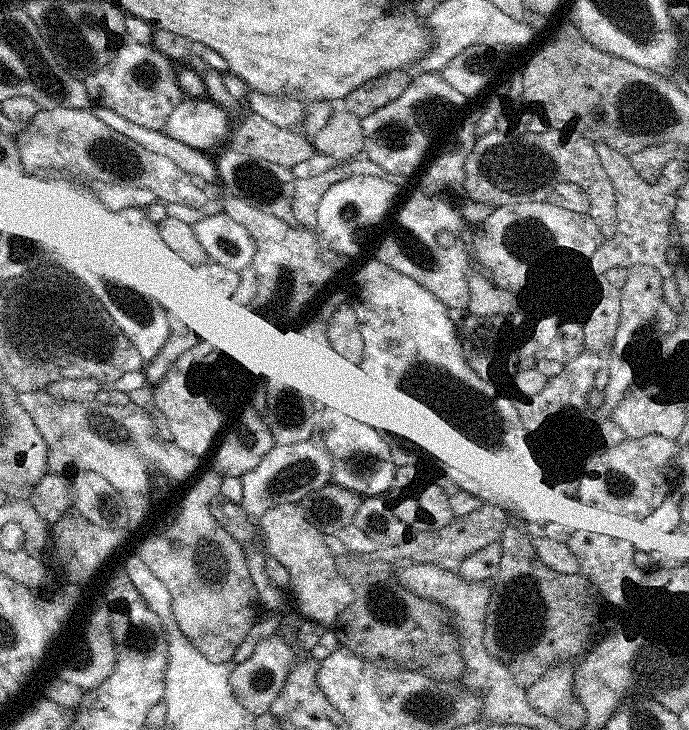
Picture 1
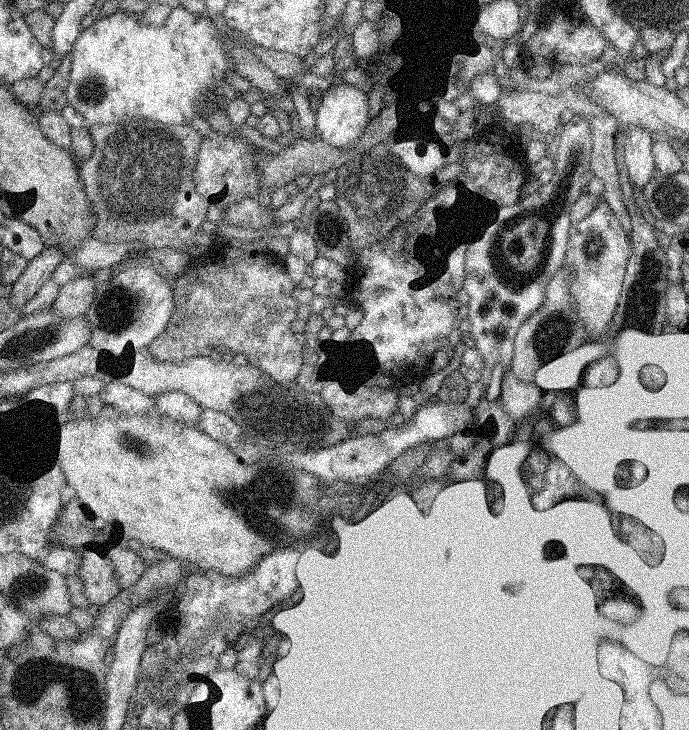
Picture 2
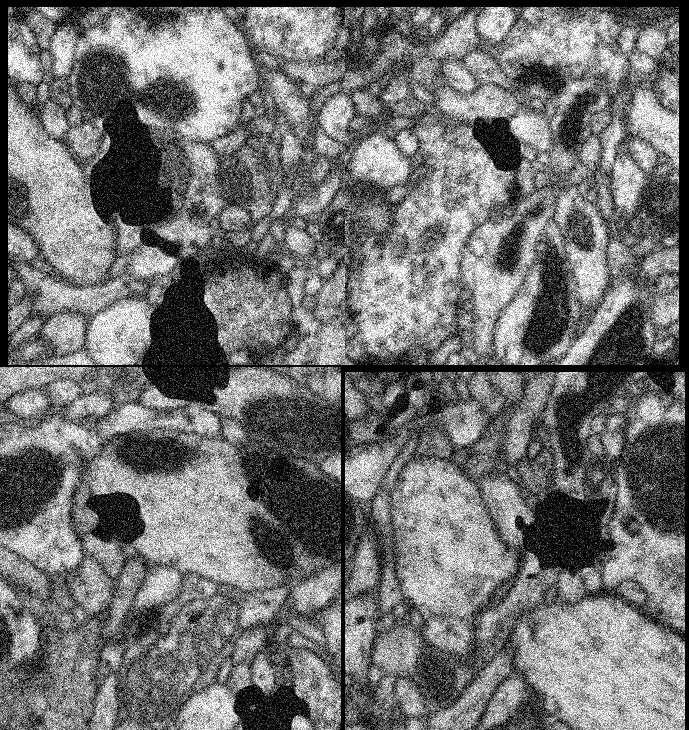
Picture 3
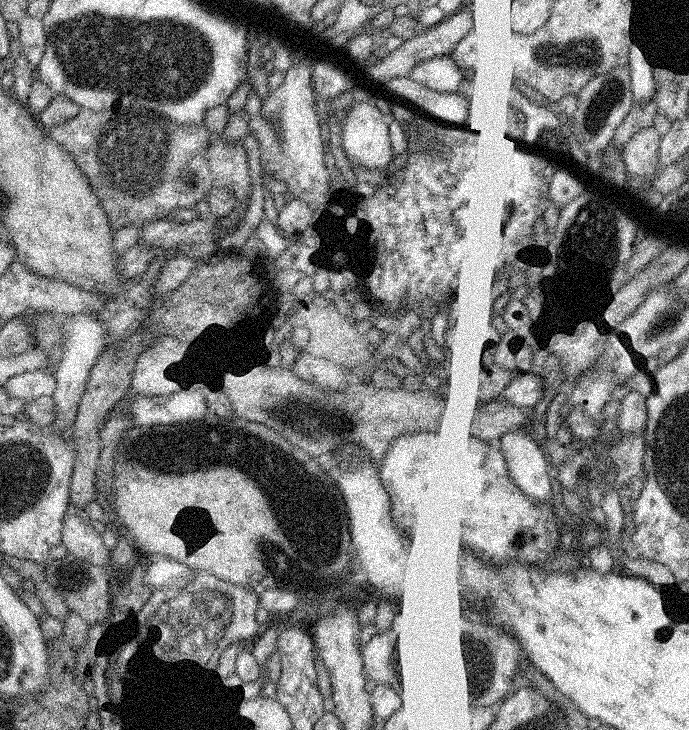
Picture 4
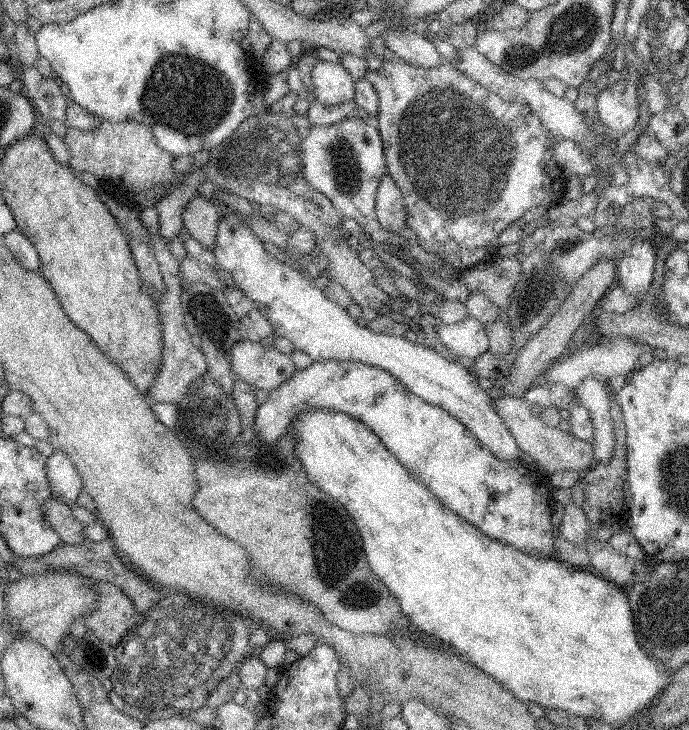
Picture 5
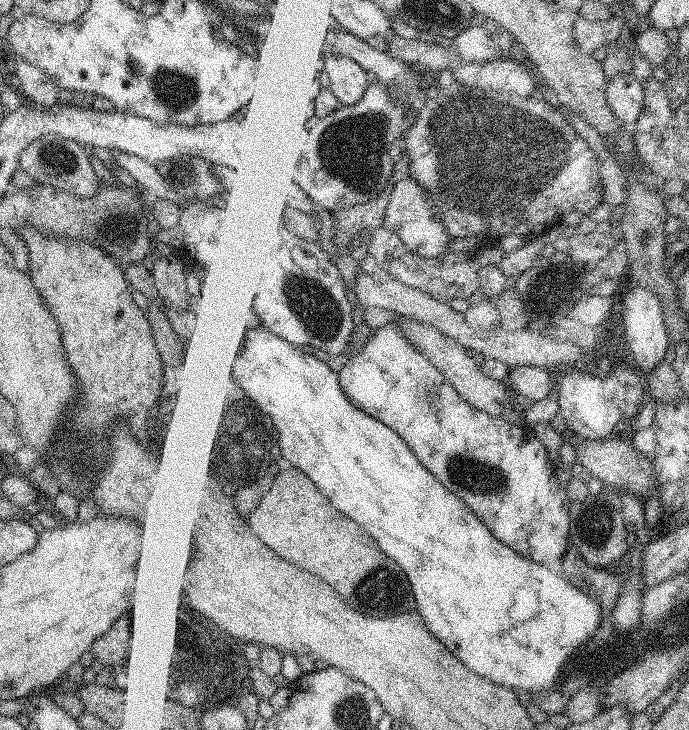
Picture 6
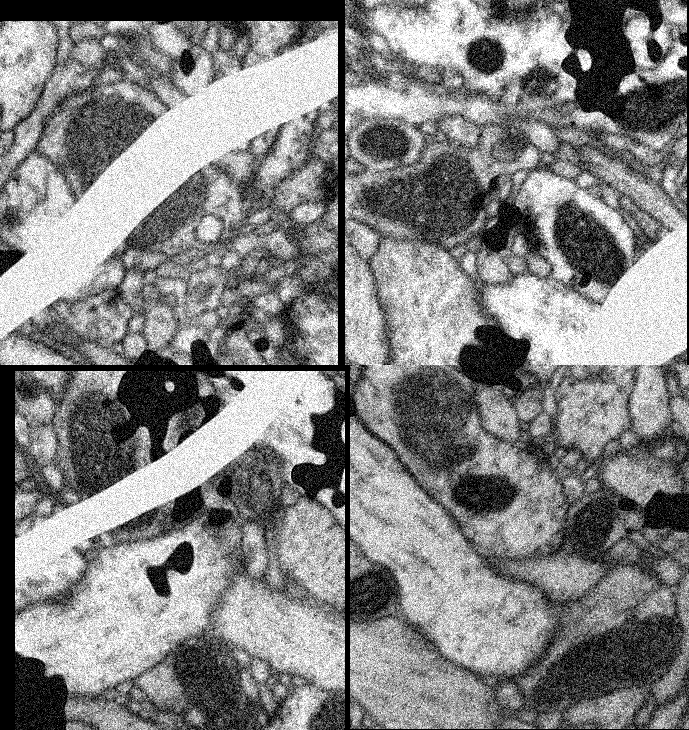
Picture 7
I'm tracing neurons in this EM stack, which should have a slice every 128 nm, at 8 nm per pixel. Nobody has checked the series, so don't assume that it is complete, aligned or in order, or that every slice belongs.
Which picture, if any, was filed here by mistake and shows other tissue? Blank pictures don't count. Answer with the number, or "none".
1

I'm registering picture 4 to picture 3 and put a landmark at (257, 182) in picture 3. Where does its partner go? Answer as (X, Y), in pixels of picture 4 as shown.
(254, 152)

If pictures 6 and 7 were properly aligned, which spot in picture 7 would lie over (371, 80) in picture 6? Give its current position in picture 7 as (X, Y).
(677, 49)

